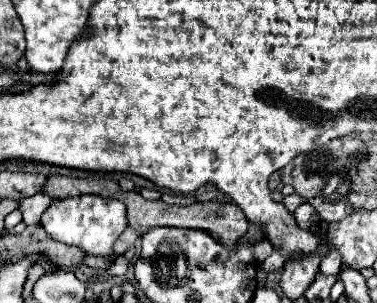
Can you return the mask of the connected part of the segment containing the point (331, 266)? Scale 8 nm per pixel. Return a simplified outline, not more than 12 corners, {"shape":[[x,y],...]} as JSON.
{"shape":[[333,251],[321,261],[321,275],[337,275],[341,271],[341,257]]}

